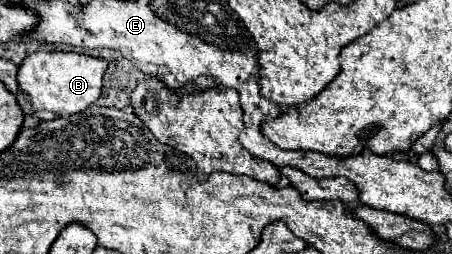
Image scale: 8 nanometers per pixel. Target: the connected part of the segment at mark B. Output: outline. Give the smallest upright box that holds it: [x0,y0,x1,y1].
[19,50,107,116]

